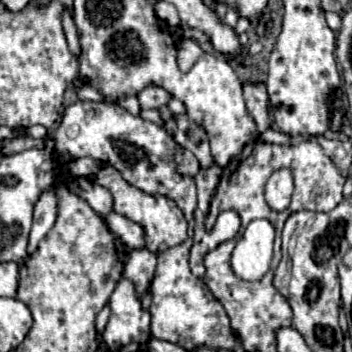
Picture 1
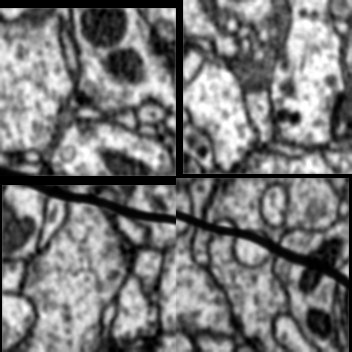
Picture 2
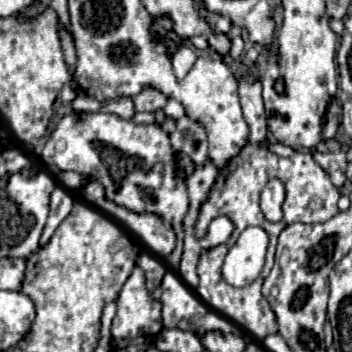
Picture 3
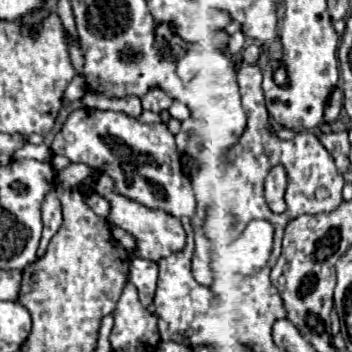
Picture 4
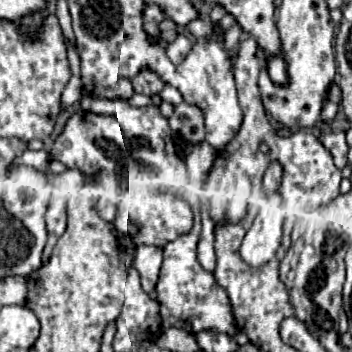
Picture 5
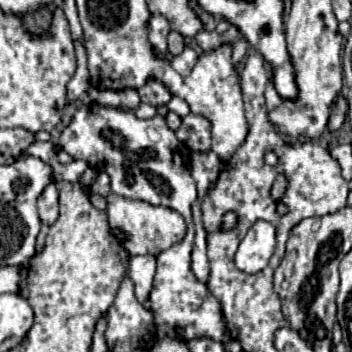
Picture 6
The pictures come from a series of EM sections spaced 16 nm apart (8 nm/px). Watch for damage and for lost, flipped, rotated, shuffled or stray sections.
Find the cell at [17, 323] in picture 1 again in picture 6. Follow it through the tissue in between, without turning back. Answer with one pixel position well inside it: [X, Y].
[0, 325]

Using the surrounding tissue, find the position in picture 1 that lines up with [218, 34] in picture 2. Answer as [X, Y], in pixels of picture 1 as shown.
[216, 29]

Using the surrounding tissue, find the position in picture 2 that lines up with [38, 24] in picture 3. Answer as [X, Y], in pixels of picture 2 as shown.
[43, 31]

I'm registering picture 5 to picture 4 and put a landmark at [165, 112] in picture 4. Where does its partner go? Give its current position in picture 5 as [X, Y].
[157, 96]

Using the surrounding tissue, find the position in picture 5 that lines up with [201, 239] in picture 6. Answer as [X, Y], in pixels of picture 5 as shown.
[207, 230]

